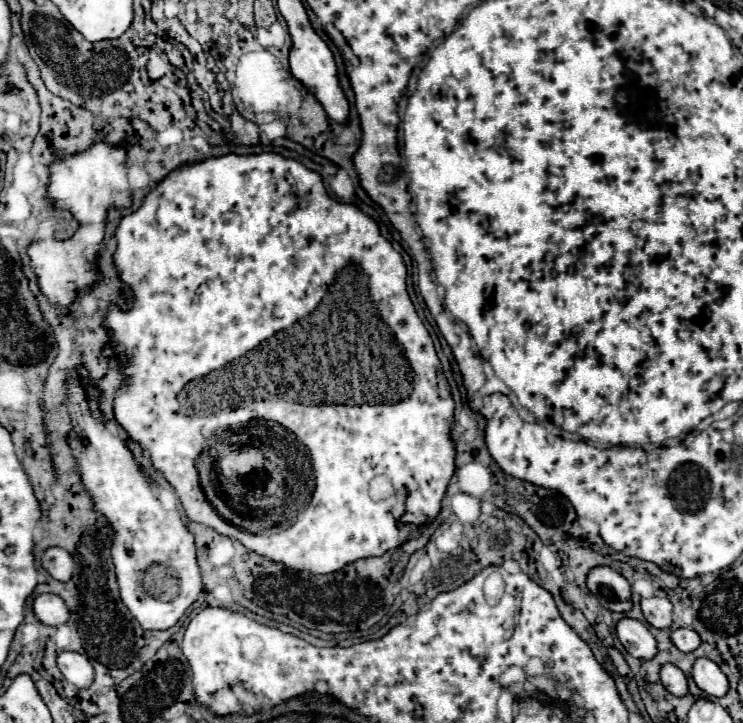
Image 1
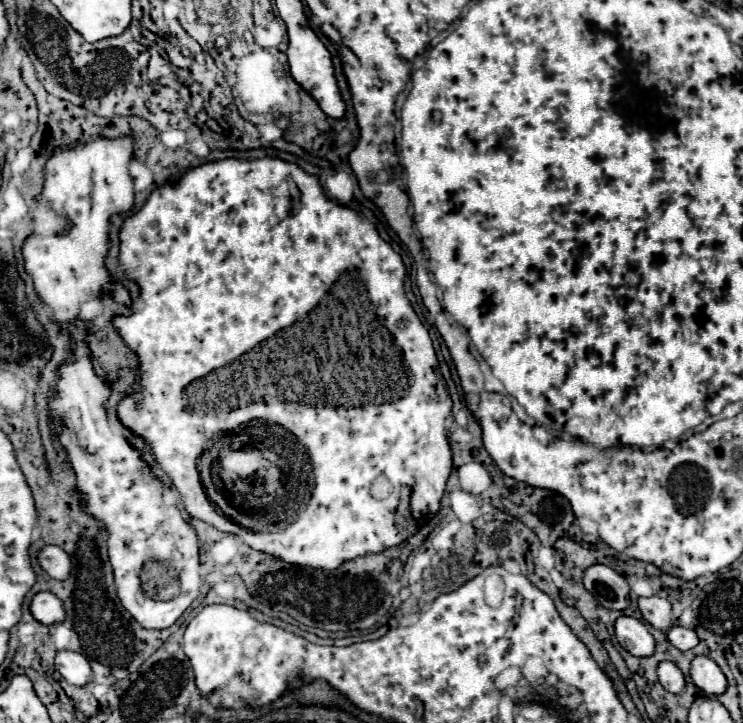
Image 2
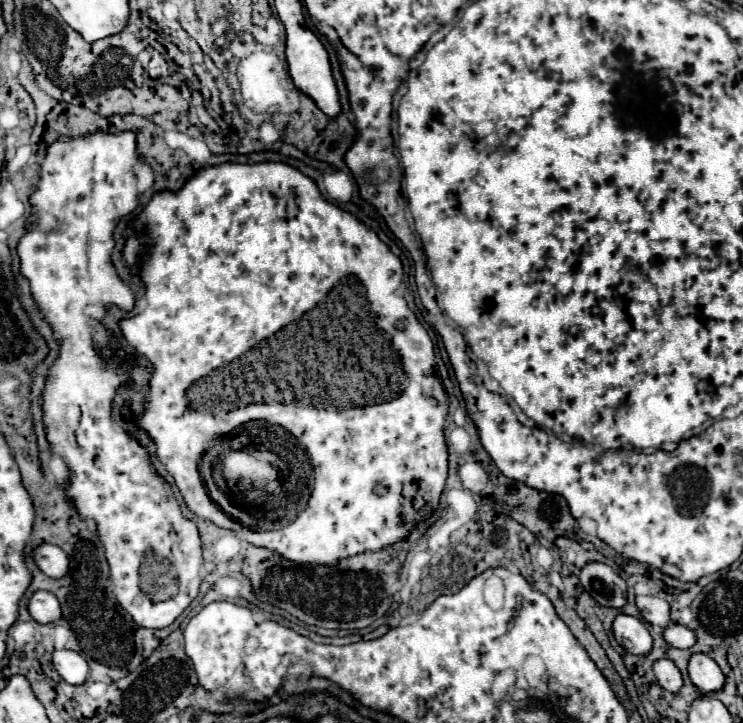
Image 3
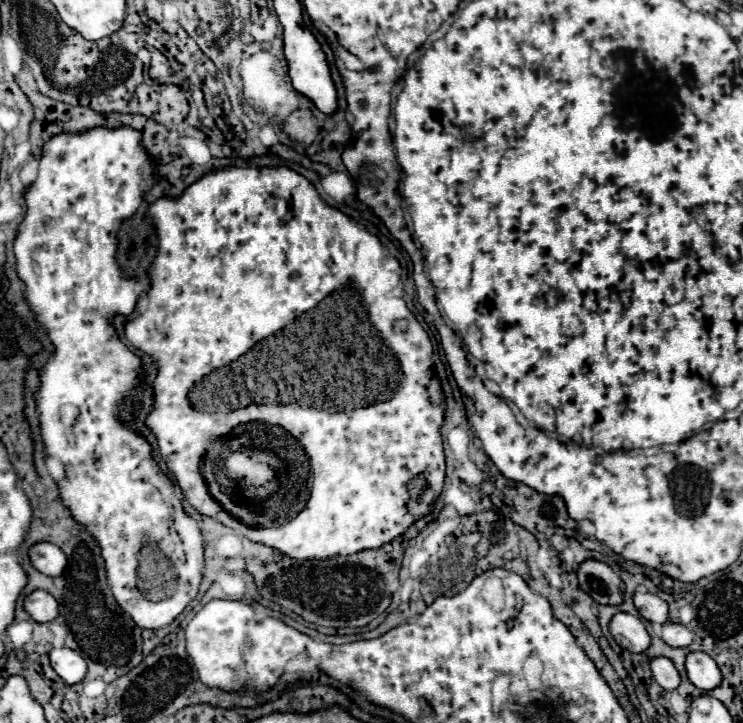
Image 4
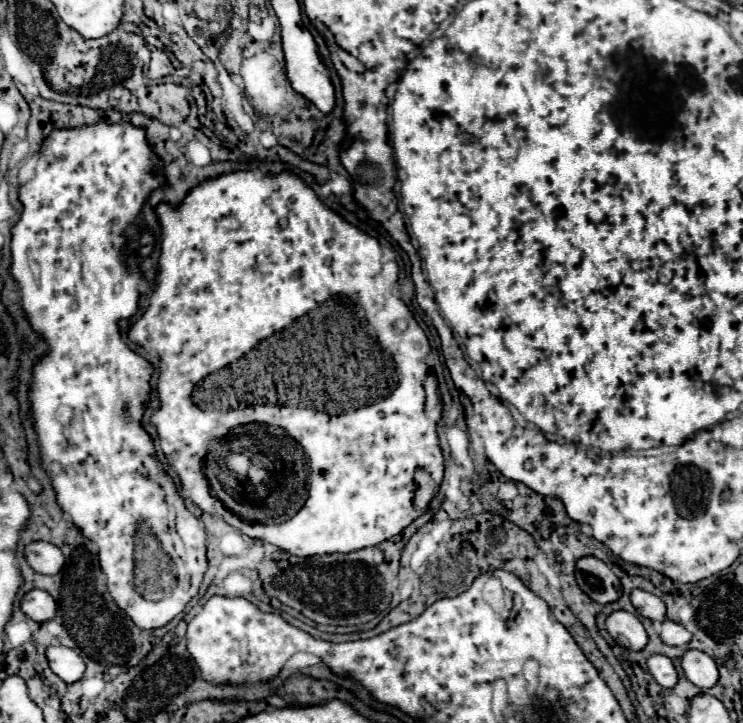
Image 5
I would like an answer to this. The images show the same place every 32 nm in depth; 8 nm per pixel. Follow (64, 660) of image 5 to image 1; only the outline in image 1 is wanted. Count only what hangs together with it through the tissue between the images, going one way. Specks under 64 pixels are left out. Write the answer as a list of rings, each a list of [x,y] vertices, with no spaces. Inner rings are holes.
[[[62,652],[58,656],[58,668],[64,674],[64,678],[78,686],[78,688],[90,688],[90,684],[94,682],[94,668],[88,662],[86,656],[78,654],[78,652]]]

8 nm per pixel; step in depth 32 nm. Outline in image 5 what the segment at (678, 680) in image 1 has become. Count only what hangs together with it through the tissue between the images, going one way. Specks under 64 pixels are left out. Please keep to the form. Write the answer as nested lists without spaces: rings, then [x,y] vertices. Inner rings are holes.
[[[650,656],[648,658],[648,670],[654,676],[654,680],[664,686],[666,690],[672,690],[678,684],[678,672],[666,656]]]

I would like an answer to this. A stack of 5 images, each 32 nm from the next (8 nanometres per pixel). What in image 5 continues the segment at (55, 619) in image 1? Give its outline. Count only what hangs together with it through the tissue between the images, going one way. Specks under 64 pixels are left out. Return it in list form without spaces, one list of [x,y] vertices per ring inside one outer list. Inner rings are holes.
[[[32,590],[22,600],[22,612],[32,618],[34,622],[46,622],[52,620],[56,614],[56,602],[54,598],[44,590]]]

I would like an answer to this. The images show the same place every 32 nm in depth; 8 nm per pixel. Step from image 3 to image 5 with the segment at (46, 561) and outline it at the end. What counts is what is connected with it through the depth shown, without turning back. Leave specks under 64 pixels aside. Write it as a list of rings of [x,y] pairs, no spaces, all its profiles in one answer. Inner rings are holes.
[[[32,542],[26,546],[28,564],[40,574],[58,574],[64,566],[64,554],[50,542]]]

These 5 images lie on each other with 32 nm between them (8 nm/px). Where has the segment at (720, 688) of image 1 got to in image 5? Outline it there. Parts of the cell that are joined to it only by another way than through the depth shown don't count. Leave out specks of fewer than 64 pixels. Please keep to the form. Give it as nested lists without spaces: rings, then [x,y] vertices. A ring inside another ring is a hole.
[[[688,650],[684,654],[682,668],[686,672],[686,678],[702,690],[708,690],[708,688],[716,686],[716,682],[720,678],[714,658],[710,658],[708,654],[704,654],[700,650]]]

